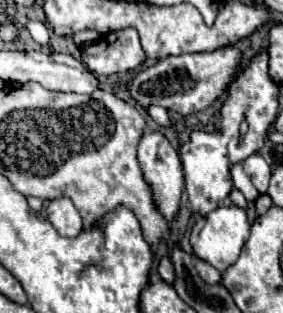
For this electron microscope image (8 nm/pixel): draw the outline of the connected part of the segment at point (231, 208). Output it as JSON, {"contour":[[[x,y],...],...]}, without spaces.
{"contour":[[[226,204],[208,212],[194,224],[192,234],[190,234],[190,244],[196,258],[202,258],[208,264],[212,264],[216,270],[224,272],[228,266],[232,266],[238,260],[238,254],[242,246],[246,244],[248,236],[250,236],[250,222],[248,222],[246,210],[234,204]]]}

